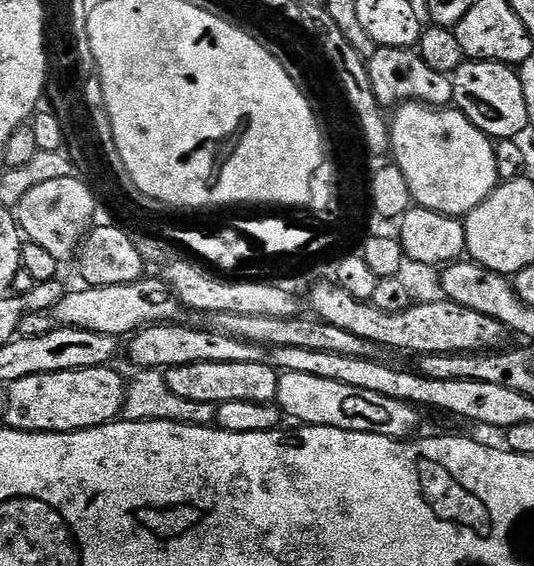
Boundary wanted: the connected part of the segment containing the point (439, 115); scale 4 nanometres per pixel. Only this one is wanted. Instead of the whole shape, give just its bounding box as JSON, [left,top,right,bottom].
[389,101,501,217]

